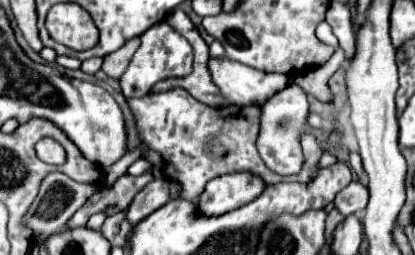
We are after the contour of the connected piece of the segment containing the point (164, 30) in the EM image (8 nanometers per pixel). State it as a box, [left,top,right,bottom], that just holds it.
[119,22,193,98]

